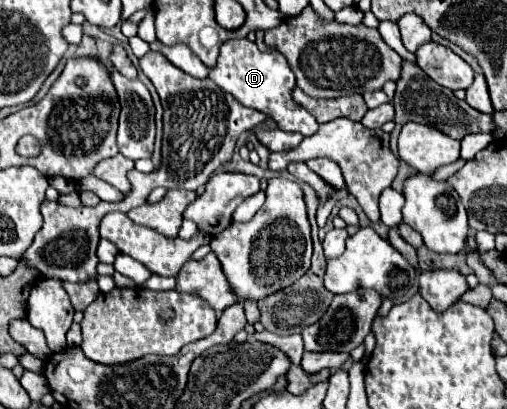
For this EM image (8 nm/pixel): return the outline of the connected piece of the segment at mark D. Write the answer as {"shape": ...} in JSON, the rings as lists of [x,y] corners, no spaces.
{"shape":[[[241,38],[241,40],[229,40],[221,46],[221,54],[217,60],[217,66],[209,72],[209,78],[229,92],[237,102],[243,106],[255,108],[273,120],[277,120],[281,130],[291,130],[291,132],[301,132],[303,136],[313,136],[317,132],[319,124],[317,120],[299,104],[293,102],[291,92],[295,88],[295,74],[289,68],[289,62],[285,56],[277,50],[273,52],[261,52],[255,42]]]}

